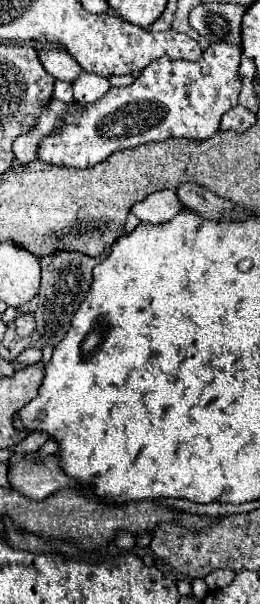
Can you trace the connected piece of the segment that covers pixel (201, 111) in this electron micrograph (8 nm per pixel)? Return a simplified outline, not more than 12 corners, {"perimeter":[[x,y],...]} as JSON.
{"perimeter":[[242,50],[152,62],[72,102],[36,158],[90,168],[116,150],[206,140],[240,94]]}

